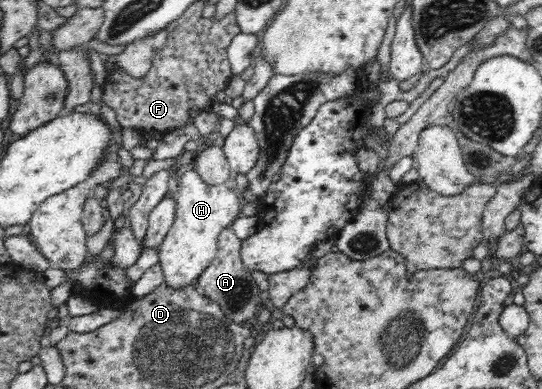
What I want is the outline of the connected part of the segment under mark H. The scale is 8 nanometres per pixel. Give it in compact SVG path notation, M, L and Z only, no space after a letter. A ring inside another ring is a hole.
M196 170L179 172L180 182L174 195L175 221L169 228L158 251L164 281L171 288L180 288L197 280L206 267L211 265L218 248L218 235L240 216L242 205L231 185L211 185L203 181Z

